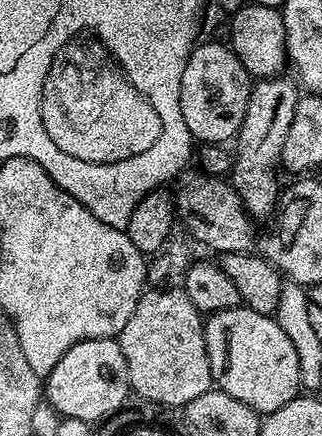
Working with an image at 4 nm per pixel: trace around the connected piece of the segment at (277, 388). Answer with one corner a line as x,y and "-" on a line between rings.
251,307
226,309
205,320
206,348
210,371
228,397
244,401
253,411
269,413
299,398
300,365
296,345
284,333
277,318
256,313

